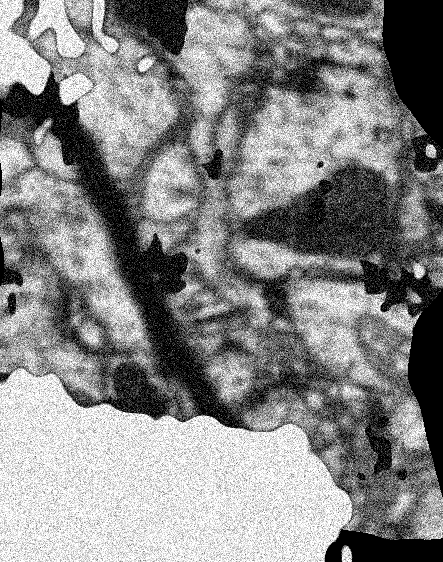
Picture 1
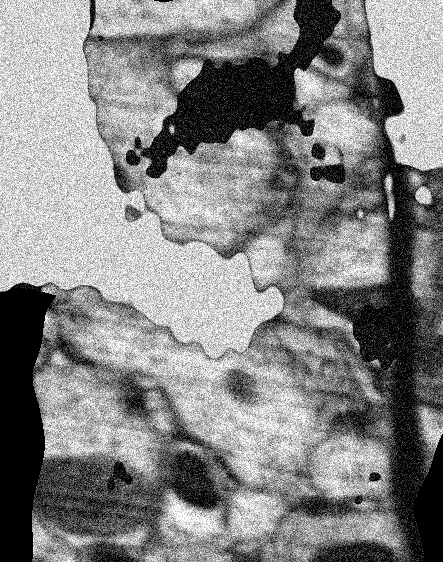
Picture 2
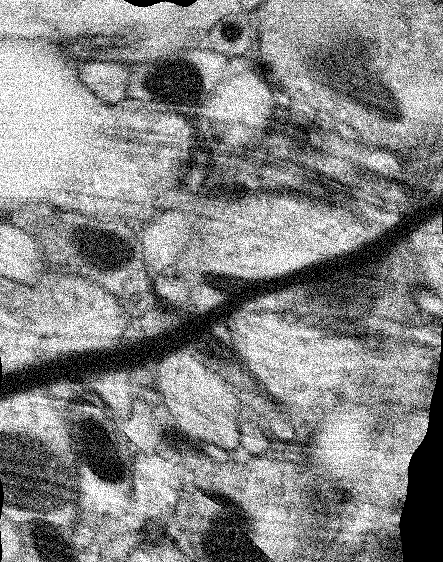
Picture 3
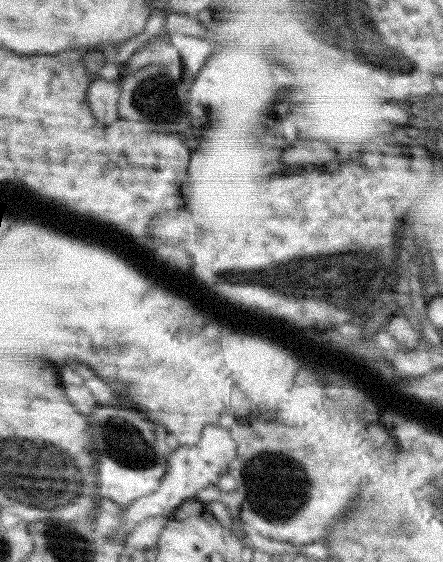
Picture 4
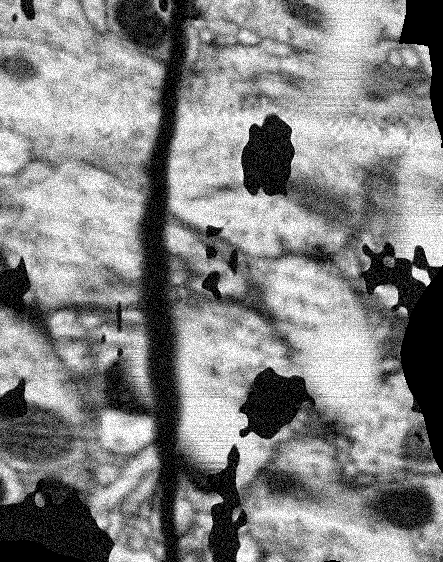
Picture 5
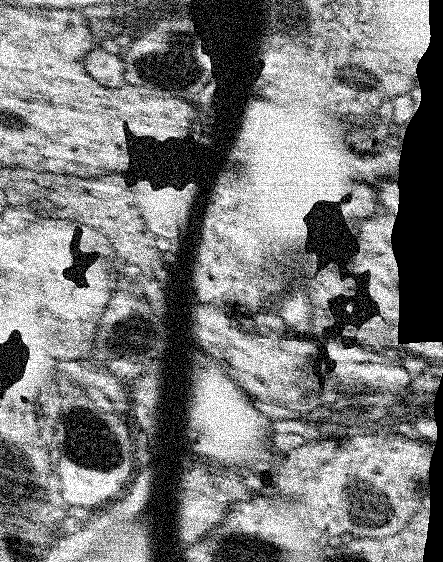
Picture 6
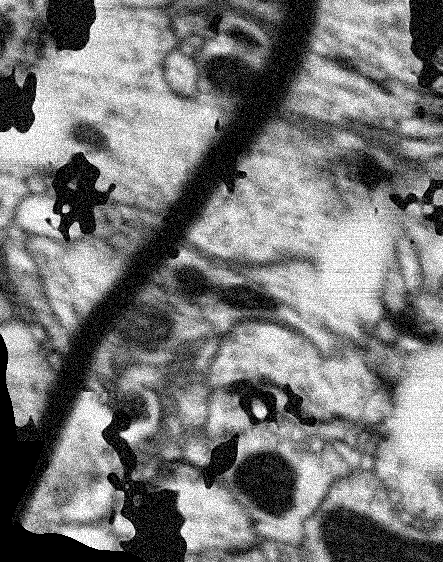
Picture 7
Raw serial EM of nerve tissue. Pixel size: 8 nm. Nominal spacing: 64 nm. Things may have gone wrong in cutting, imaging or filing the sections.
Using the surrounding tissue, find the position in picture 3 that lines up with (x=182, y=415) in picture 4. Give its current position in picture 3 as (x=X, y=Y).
(x=112, y=384)

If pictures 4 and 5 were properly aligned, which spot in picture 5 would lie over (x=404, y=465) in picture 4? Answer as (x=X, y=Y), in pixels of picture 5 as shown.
(x=358, y=457)

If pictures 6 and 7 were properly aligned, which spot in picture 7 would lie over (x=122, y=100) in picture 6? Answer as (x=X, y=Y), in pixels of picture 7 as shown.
(x=193, y=111)

